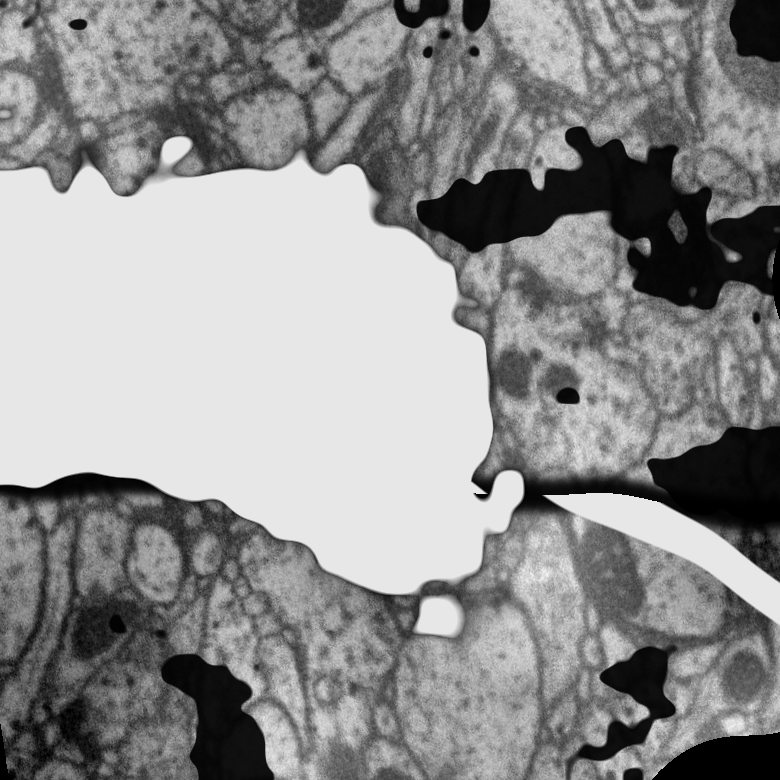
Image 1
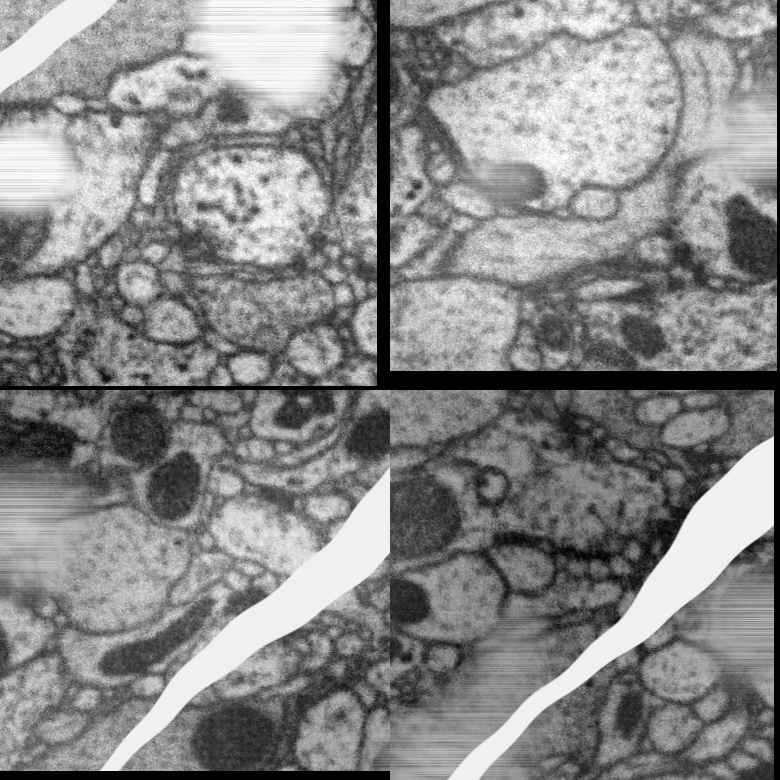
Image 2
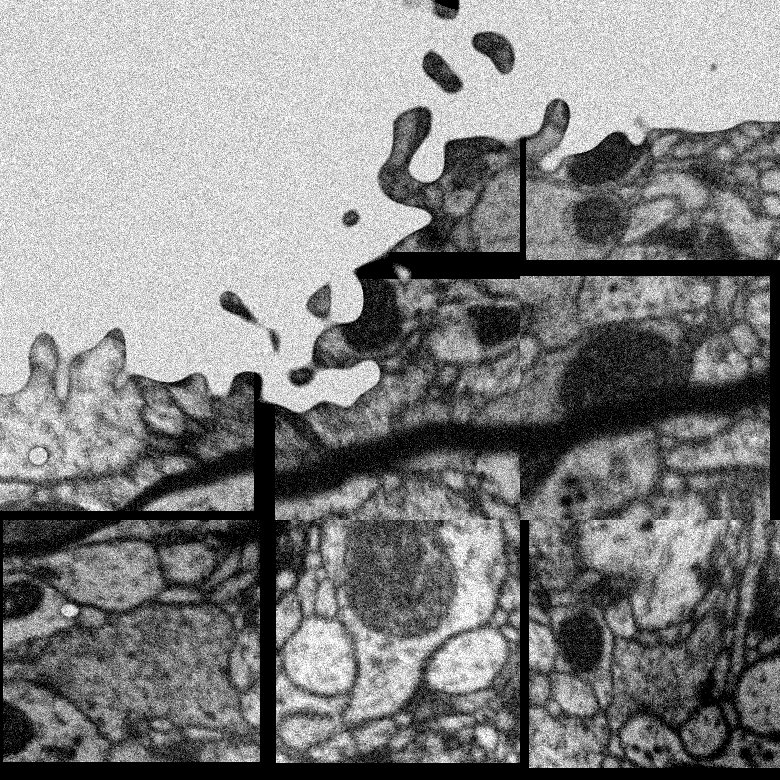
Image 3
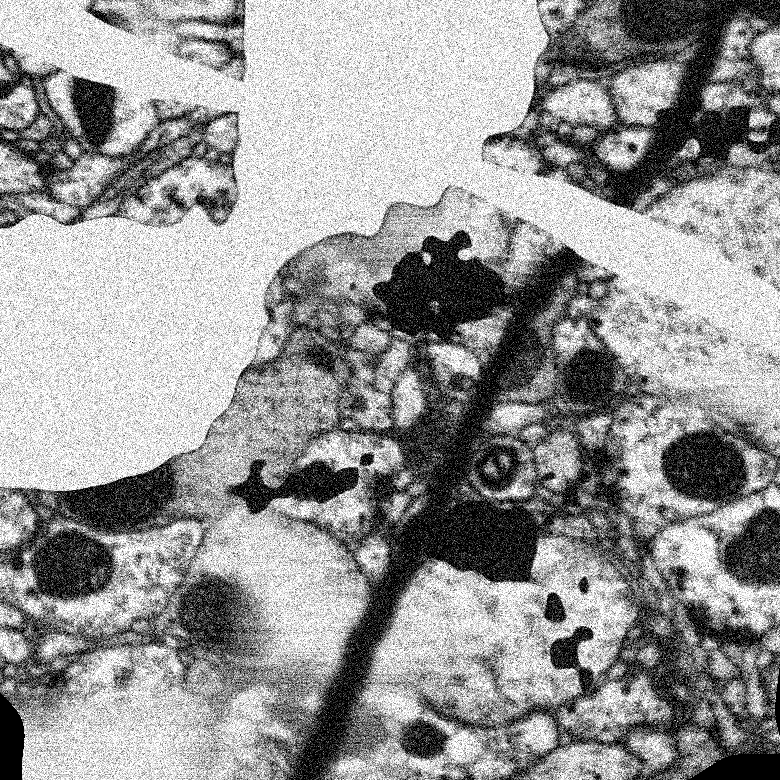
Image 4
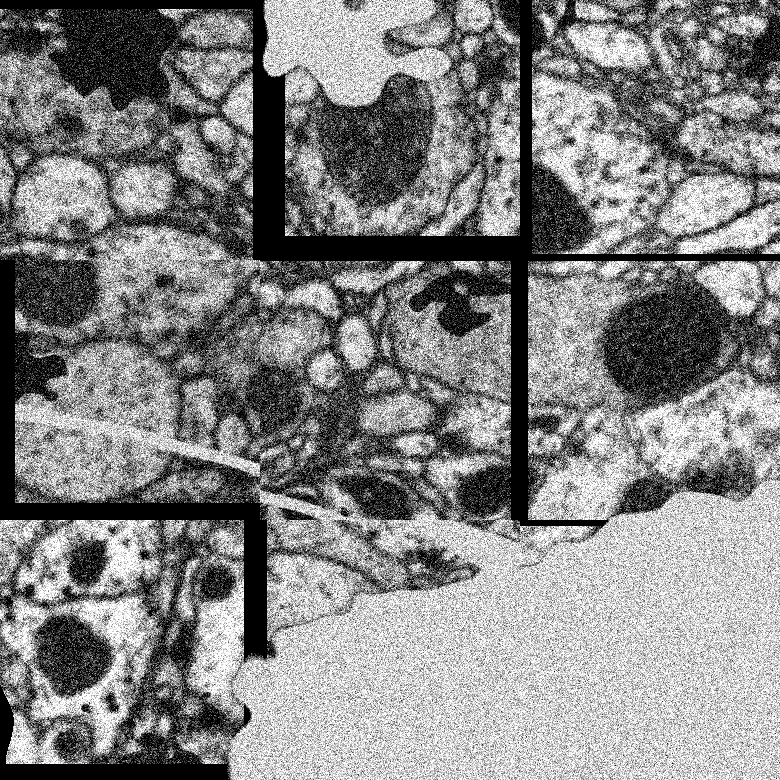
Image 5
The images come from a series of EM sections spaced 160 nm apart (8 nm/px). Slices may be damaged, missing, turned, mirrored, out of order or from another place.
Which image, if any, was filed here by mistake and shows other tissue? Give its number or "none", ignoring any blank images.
none

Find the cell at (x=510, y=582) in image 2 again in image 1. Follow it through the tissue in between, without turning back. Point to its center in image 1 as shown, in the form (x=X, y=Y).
(x=278, y=660)

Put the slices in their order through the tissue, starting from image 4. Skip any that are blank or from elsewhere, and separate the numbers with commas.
4, 5, 3, 2, 1

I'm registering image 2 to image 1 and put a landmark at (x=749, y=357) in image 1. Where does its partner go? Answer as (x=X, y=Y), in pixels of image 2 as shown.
(x=695, y=7)

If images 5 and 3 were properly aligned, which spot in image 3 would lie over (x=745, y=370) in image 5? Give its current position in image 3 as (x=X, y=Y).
(x=707, y=315)

